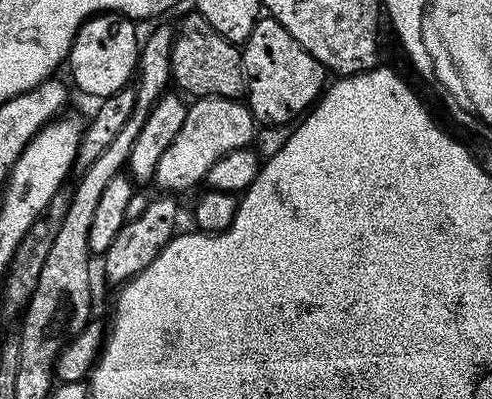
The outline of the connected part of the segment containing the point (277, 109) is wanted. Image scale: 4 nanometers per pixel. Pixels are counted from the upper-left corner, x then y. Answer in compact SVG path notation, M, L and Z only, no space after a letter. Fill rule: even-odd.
M269 17L259 18L258 23L241 48L242 68L246 74L245 102L259 124L290 123L305 116L318 102L328 83L325 67L280 25Z

